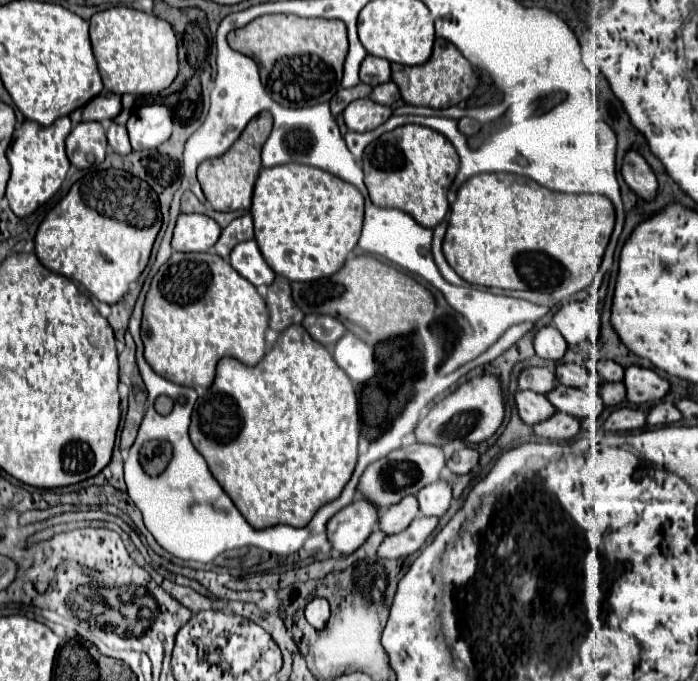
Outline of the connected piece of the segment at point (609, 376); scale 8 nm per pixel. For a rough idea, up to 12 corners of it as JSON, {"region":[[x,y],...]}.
{"region":[[588,361],[604,381],[622,381],[624,367],[616,361]]}

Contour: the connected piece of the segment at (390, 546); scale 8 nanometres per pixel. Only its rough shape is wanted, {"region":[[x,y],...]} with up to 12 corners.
{"region":[[416,517],[378,549],[384,559],[416,553],[432,535],[438,517]]}

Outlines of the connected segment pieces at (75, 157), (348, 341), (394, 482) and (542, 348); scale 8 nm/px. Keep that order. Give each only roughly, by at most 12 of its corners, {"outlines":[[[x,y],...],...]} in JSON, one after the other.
{"outlines":[[[78,123],[66,139],[68,159],[80,169],[106,147],[102,123]],[[346,333],[332,351],[354,385],[376,375],[374,349]],[[414,443],[372,463],[358,493],[380,509],[438,481],[446,455]],[[556,327],[536,333],[534,349],[540,359],[560,361],[568,349]]]}

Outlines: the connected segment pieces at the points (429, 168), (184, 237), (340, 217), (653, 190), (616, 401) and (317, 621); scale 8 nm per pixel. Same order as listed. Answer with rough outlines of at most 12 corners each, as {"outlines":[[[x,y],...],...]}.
{"outlines":[[[402,125],[366,147],[374,205],[434,229],[458,153],[444,135]],[[182,213],[172,247],[184,253],[208,251],[222,229],[214,219]],[[286,163],[254,187],[254,235],[290,281],[334,275],[362,193]],[[636,151],[622,163],[626,185],[644,201],[654,201],[658,181]],[[602,383],[602,399],[608,407],[626,399],[624,383]],[[326,599],[306,605],[306,619],[314,629],[324,629],[330,619]]]}

